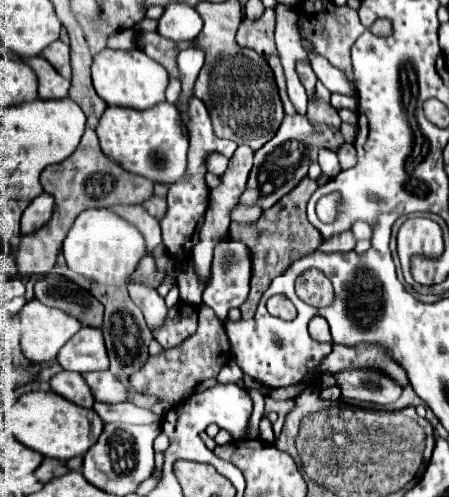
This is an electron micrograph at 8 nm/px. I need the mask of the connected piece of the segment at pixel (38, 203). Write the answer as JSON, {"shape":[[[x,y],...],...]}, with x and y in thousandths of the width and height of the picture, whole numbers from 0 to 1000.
{"shape":[[[96,386],[51,427],[51,439],[47,439],[47,475],[87,463],[114,439],[114,431],[118,431],[118,394]]]}

